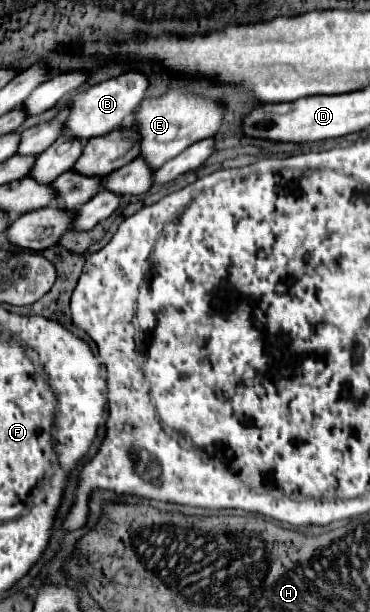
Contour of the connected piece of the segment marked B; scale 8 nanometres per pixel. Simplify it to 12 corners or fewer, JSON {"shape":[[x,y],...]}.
{"shape":[[128,72],[66,102],[64,132],[104,136],[138,108],[148,78]]}

